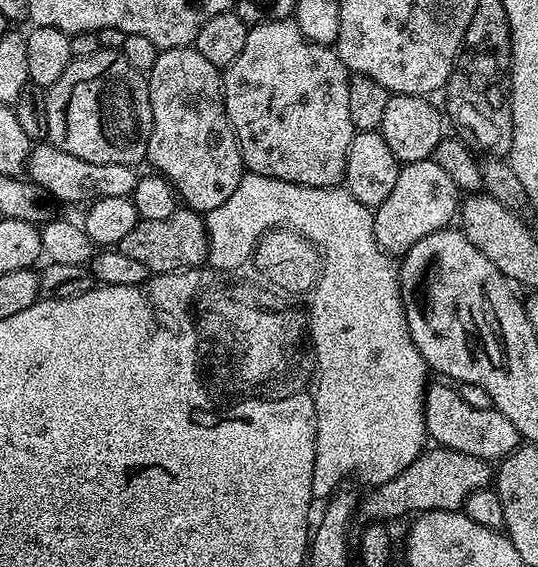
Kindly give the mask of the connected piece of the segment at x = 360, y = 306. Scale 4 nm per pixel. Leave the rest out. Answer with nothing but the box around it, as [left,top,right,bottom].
[186,171,428,499]

